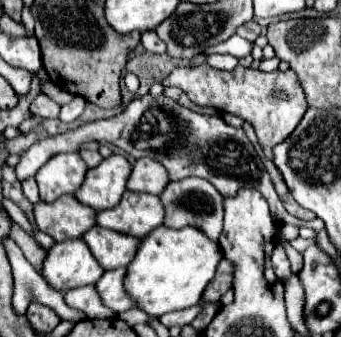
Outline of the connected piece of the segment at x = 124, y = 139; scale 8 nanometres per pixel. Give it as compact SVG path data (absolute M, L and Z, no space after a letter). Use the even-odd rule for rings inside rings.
M164 94L138 96L126 106L126 110L122 114L118 114L114 118L96 120L96 122L84 124L82 128L78 128L74 132L38 140L34 146L30 146L22 154L22 160L16 164L18 180L26 180L26 178L34 176L46 164L46 160L50 160L54 154L74 152L80 144L92 142L92 140L94 142L110 142L134 158L148 156L148 158L160 162L168 170L170 180L182 180L186 176L206 178L208 182L212 182L216 186L216 190L222 192L222 196L234 196L246 184L248 188L260 190L260 194L266 200L270 200L270 212L278 224L294 224L298 228L306 226L306 228L314 228L316 232L320 228L324 228L324 222L318 218L312 222L306 222L306 220L298 220L298 218L290 216L284 210L284 206L282 206L282 202L280 202L280 198L278 198L278 194L276 194L276 190L266 174L266 168L264 168L260 156L256 154L254 146L250 144L250 140L246 138L242 128L234 128L234 126L226 124L222 120L222 116L198 114L198 112L178 104L176 100L166 98ZM206 154L216 154L216 168L210 168L204 162Z

